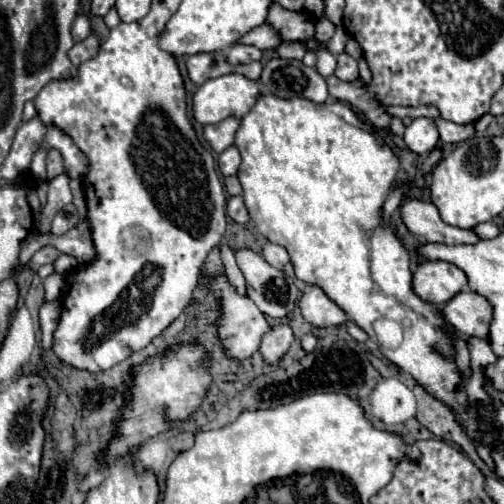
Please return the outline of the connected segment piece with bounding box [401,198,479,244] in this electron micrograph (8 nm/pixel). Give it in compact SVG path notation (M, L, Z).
M409 198L401 204L401 220L417 238L445 244L471 244L479 238L473 230L461 230L441 220L435 204Z

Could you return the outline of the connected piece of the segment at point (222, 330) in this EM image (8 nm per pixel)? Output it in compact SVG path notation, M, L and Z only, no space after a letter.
M217 246L207 254L207 258L205 258L203 266L201 266L199 284L207 286L207 288L213 292L215 302L219 304L219 318L215 320L215 328L217 328L217 336L219 336L219 340L221 340L221 346L223 346L225 354L227 354L229 358L243 360L243 358L249 358L253 352L257 352L257 350L259 350L261 336L263 336L265 332L269 332L271 326L267 324L263 312L259 312L259 308L253 304L253 300L251 300L249 296L239 294L237 288L229 282Z

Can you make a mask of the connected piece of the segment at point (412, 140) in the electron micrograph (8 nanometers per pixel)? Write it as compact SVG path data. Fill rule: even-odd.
M415 118L405 130L405 144L415 154L431 152L439 142L437 124L433 118Z

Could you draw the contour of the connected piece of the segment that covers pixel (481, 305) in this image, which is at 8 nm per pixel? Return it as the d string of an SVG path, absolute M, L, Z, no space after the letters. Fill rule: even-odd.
M463 290L441 308L441 314L461 336L487 338L491 304L483 296Z

